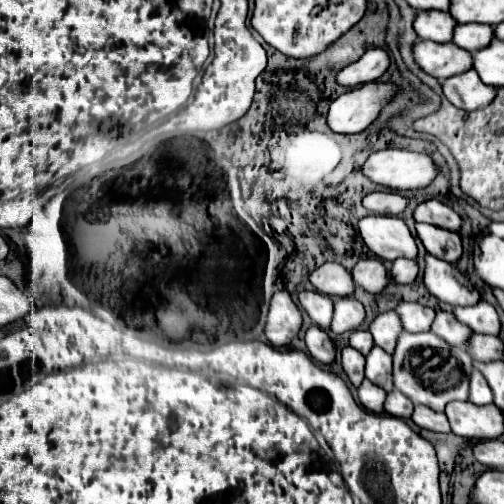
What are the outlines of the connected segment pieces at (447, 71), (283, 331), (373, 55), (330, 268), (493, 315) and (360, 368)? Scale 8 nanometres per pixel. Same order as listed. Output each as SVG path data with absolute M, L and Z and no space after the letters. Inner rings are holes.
M418 40L414 44L414 58L416 62L438 80L446 80L454 74L462 74L472 68L474 58L470 52L462 50L460 46L438 44L430 40Z
M286 290L272 296L264 334L272 346L288 346L302 328L302 314Z
M370 48L360 60L342 68L338 72L338 82L342 86L358 86L378 80L390 66L390 56L382 48Z
M326 262L310 274L312 286L328 296L350 296L354 292L352 274L338 262Z
M480 300L476 306L470 306L470 308L458 306L454 308L454 314L462 324L470 326L476 334L492 334L492 336L500 334L498 312L486 300Z
M346 346L342 350L342 366L344 366L344 372L348 374L350 382L358 388L364 380L364 356L358 350Z

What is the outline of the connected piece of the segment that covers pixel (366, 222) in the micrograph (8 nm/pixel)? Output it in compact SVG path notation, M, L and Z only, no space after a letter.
M364 216L358 222L364 244L382 260L416 258L418 248L408 226L396 216Z

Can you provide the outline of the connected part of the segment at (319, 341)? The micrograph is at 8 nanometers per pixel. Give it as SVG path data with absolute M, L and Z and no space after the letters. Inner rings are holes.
M318 326L308 328L308 332L306 332L306 346L308 346L308 352L312 354L312 358L318 360L320 364L332 364L334 358L336 358L334 342Z

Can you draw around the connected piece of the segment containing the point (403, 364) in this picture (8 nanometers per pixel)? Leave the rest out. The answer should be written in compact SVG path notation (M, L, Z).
M402 332L394 352L394 384L414 404L424 404L436 412L444 412L452 400L468 400L468 382L472 358L464 348L454 348L432 332Z

